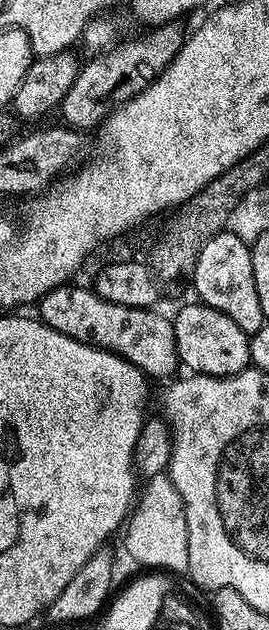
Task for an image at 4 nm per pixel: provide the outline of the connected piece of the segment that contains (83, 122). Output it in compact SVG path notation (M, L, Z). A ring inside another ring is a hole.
M180 21L165 22L162 26L155 26L146 29L146 34L139 38L131 38L127 42L118 41L116 44L92 55L90 62L86 61L81 70L75 76L75 84L71 84L67 96L63 96L59 107L60 121L66 127L82 132L88 132L89 129L100 127L101 123L108 118L112 110L117 109L118 105L127 100L131 100L143 88L147 88L158 76L165 71L171 64L171 60L179 52L187 37L187 30L181 27Z

